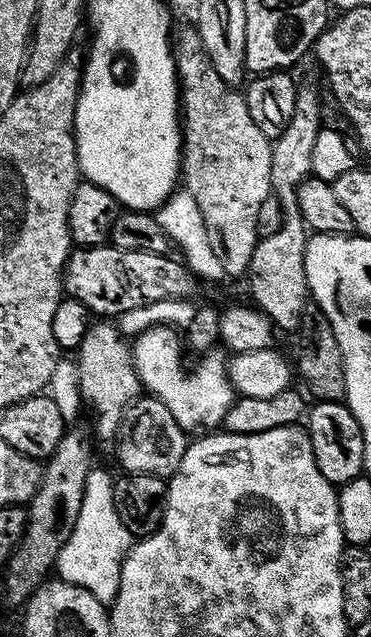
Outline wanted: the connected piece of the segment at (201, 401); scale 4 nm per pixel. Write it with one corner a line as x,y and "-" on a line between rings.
156,326
147,329
132,341
133,365
141,379
141,387
146,393
163,402
175,422
186,433
197,434
202,430
217,430
224,425
225,414
235,399
235,389
229,380
229,366
224,351
210,350
190,372
185,372
181,361
183,340
178,329
173,326

